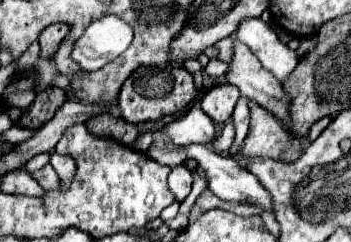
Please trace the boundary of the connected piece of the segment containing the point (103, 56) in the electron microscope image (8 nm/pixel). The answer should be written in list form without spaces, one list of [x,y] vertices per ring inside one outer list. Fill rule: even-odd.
[[[102,16],[100,20],[92,20],[92,24],[84,30],[84,34],[74,42],[72,46],[72,60],[86,72],[92,70],[100,70],[104,68],[108,62],[116,60],[132,42],[132,26],[128,26],[124,20],[120,20],[118,16]]]

